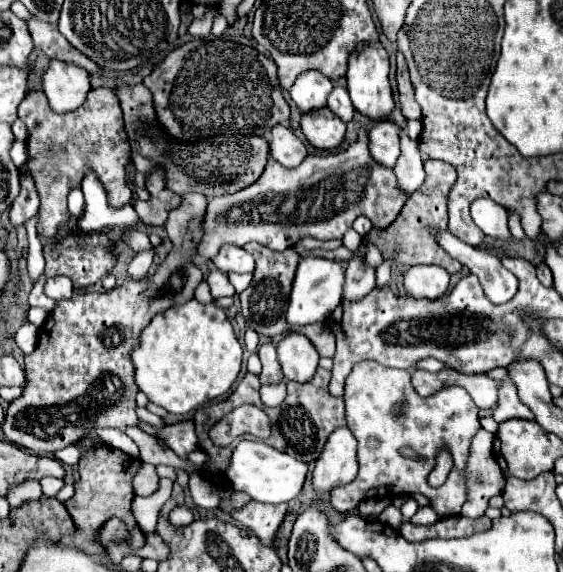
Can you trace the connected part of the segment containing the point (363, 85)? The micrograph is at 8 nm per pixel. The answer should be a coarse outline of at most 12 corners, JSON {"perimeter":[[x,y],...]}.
{"perimeter":[[381,43],[349,57],[347,91],[361,115],[389,119],[395,107]]}

